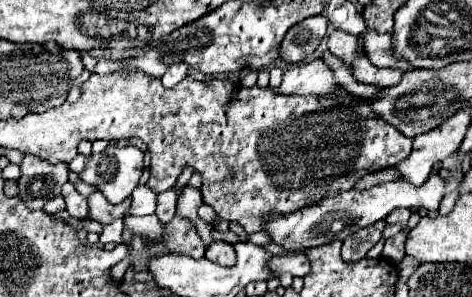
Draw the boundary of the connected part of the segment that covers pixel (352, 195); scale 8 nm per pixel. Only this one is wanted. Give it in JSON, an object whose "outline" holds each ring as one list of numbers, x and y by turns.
{"outline":[[431,173,421,187,415,187,413,183,407,183,405,179,399,179,399,181,375,185,365,191,351,189,343,195,335,195,319,203,311,203,291,215,273,215,265,231,269,231,273,241,285,249,319,247,319,245,325,245,337,239,343,241,347,235,355,233,357,229,385,219,397,207,407,207,407,209,425,207,429,211,439,209,439,203,445,193,447,193,447,181,439,173]]}

